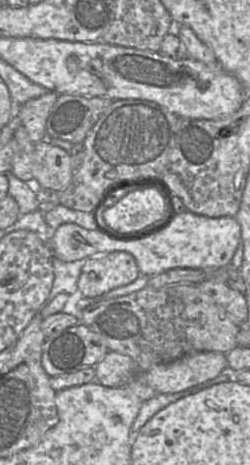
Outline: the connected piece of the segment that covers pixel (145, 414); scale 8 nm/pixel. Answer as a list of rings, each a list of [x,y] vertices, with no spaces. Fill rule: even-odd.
[[[225,371],[216,378],[191,387],[187,390],[171,394],[157,394],[151,399],[144,401],[135,421],[132,424],[131,439],[133,435],[138,434],[139,430],[146,424],[149,419],[151,419],[157,412],[164,409],[171,403],[174,403],[181,398],[195,394],[216,384],[230,381],[231,379],[234,379],[232,373]]]

